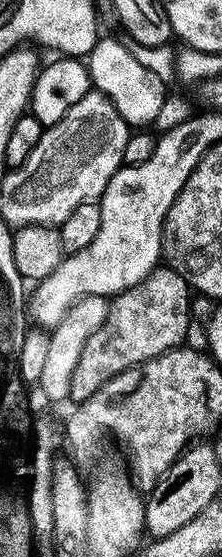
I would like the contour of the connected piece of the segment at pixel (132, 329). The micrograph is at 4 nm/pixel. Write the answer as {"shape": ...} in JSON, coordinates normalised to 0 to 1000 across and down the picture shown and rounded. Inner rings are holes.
{"shape":[[[716,481],[685,487],[667,503],[649,503],[649,510],[613,510],[613,517],[536,528],[509,537],[477,558],[477,580],[387,609],[378,632],[324,675],[315,722],[378,724],[545,670],[703,646],[707,641],[730,641],[743,634],[766,634],[806,623],[833,623],[847,614],[838,605],[856,600],[856,533],[865,533],[865,522],[856,512],[829,503],[829,496],[811,496],[788,485],[761,481]]]}

